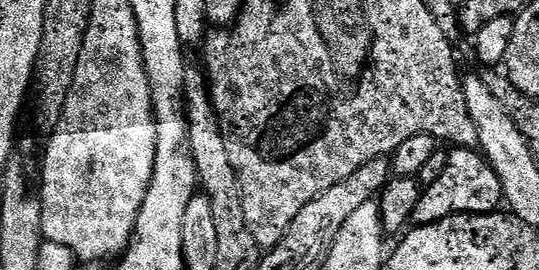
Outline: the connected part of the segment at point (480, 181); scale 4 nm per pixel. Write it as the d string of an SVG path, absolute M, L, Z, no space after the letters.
M456 147L449 152L447 168L438 181L422 191L412 223L421 227L438 224L451 216L485 215L498 211L503 201L502 184L488 161L474 149Z

